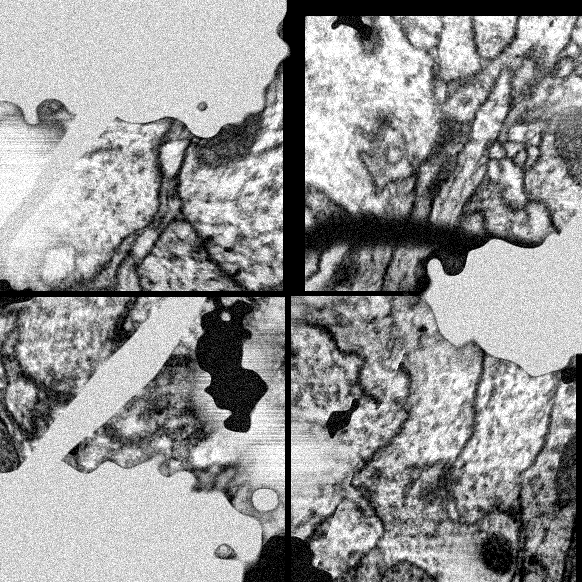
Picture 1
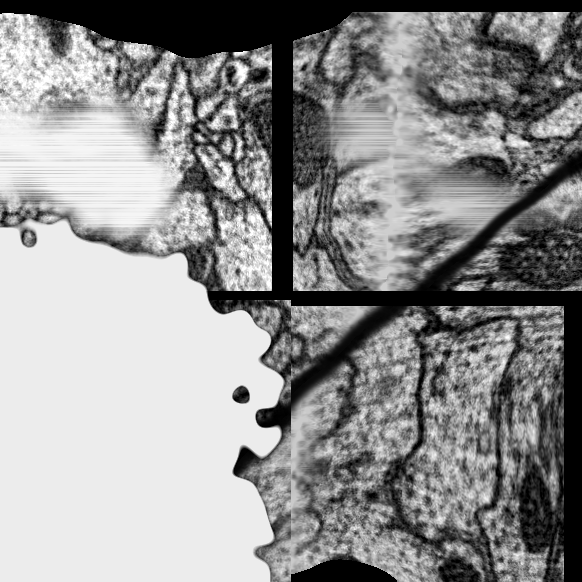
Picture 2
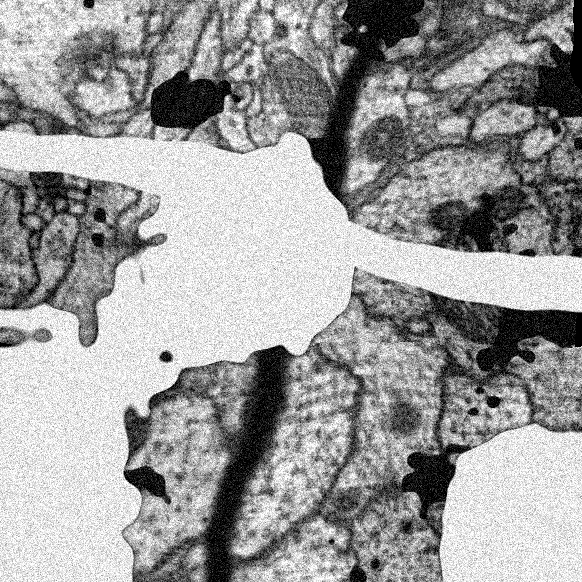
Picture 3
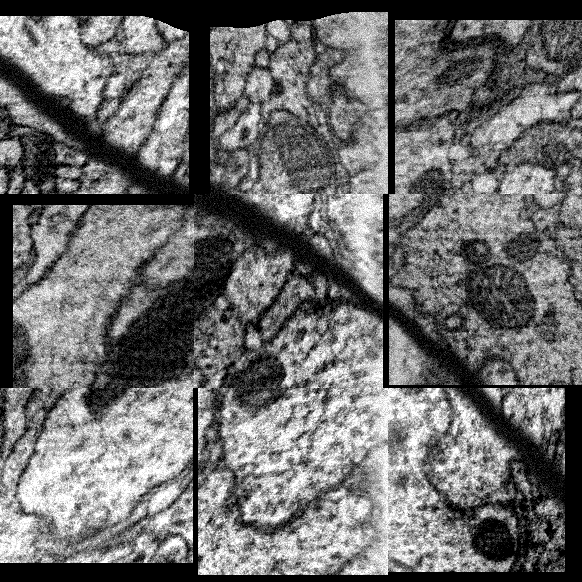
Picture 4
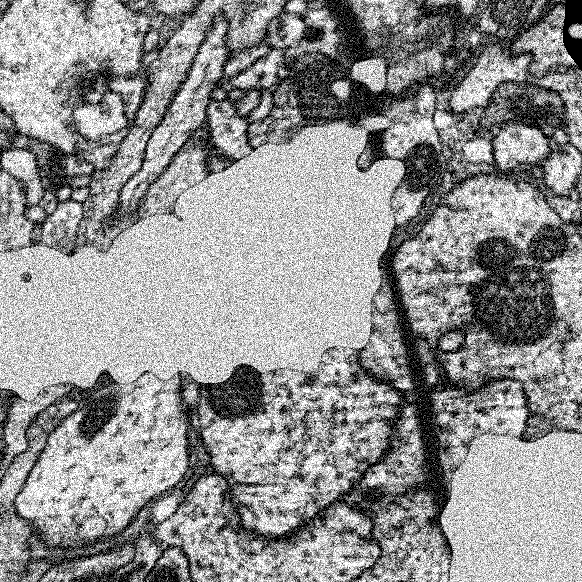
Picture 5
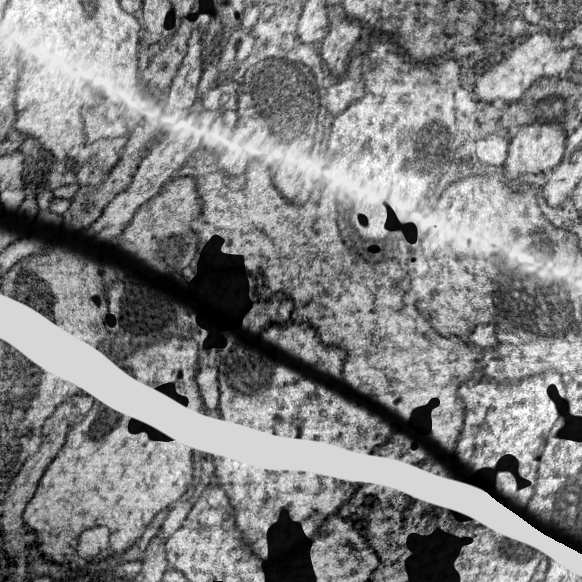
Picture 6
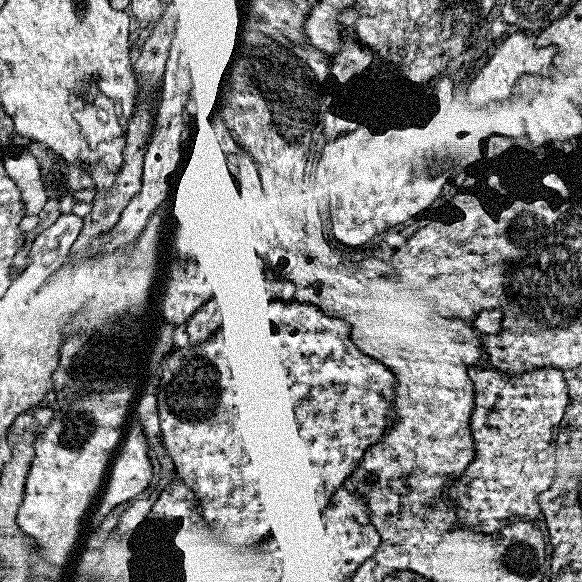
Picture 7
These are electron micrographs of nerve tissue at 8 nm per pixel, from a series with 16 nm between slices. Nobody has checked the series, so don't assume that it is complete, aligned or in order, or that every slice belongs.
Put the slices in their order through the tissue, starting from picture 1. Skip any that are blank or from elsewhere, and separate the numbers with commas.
1, 6, 7, 2, 5, 3, 4

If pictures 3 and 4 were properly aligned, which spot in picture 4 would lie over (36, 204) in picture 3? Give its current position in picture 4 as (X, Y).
(21, 187)

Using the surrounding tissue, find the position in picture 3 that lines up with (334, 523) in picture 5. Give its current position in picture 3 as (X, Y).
(308, 538)

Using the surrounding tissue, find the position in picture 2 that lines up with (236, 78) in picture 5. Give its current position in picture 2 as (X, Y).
(209, 123)

